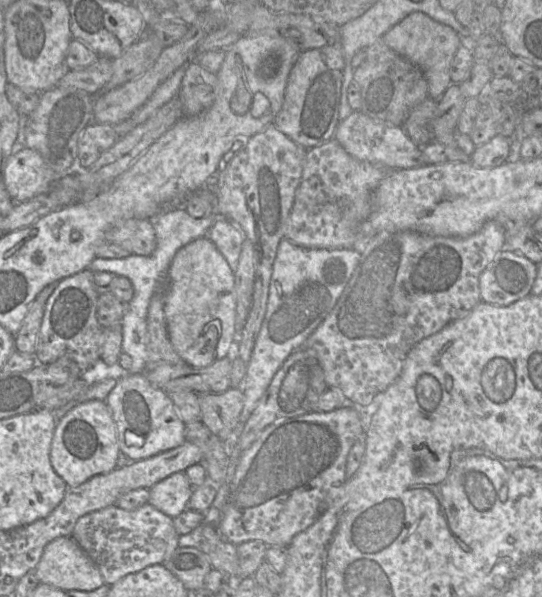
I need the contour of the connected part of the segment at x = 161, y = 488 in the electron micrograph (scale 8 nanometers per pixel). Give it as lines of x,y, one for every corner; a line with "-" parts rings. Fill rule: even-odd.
177,472
148,490
148,503
167,516
174,518
188,508
193,487
185,472

